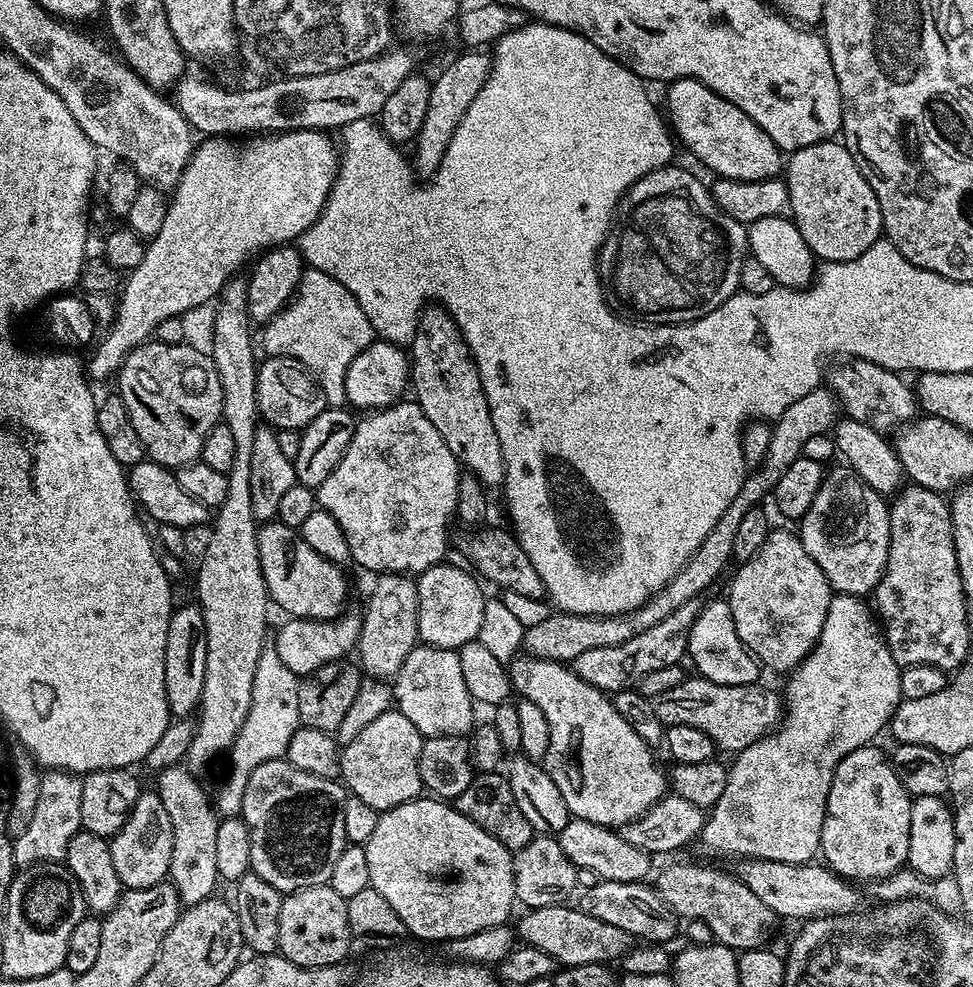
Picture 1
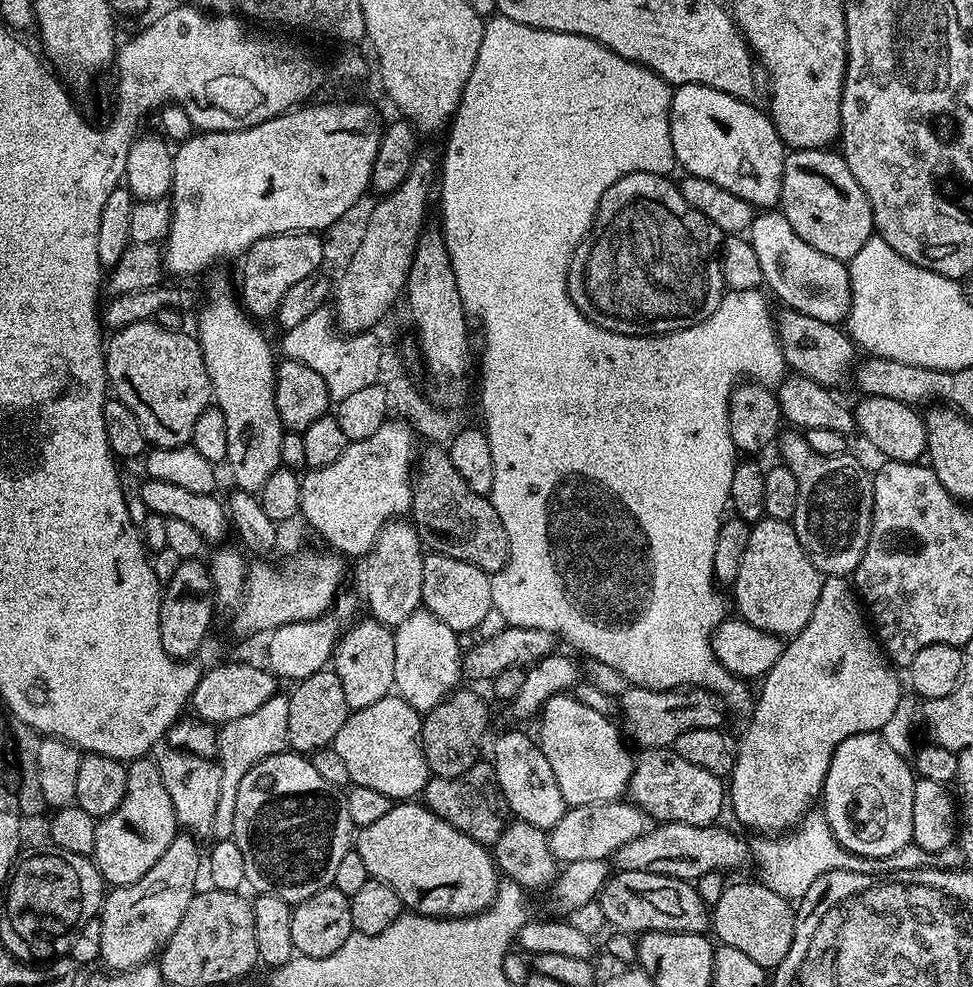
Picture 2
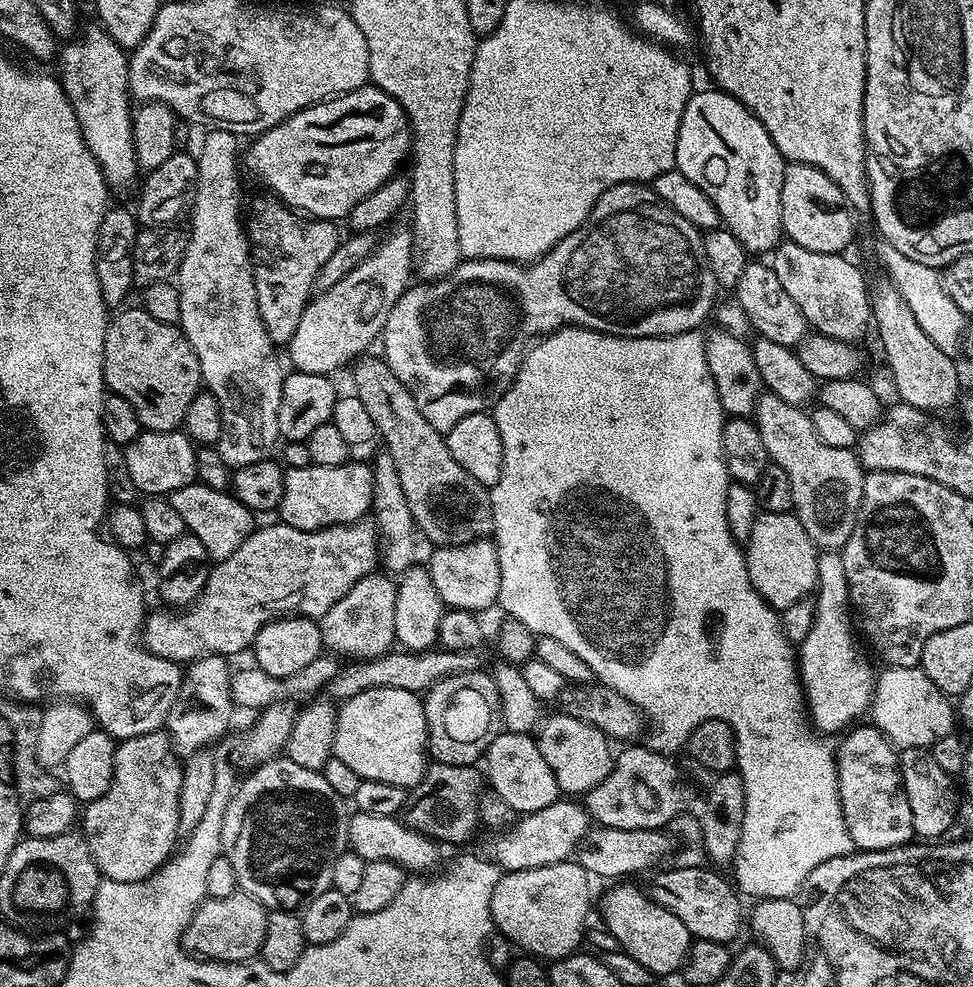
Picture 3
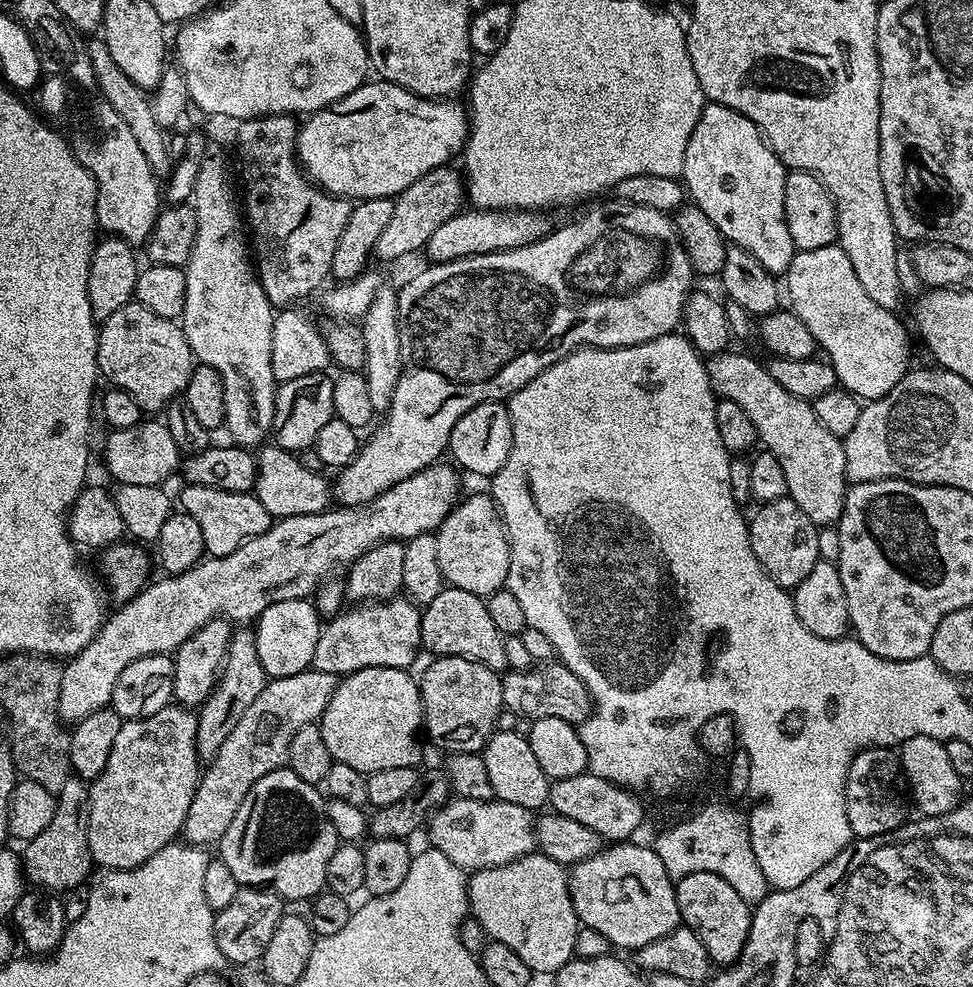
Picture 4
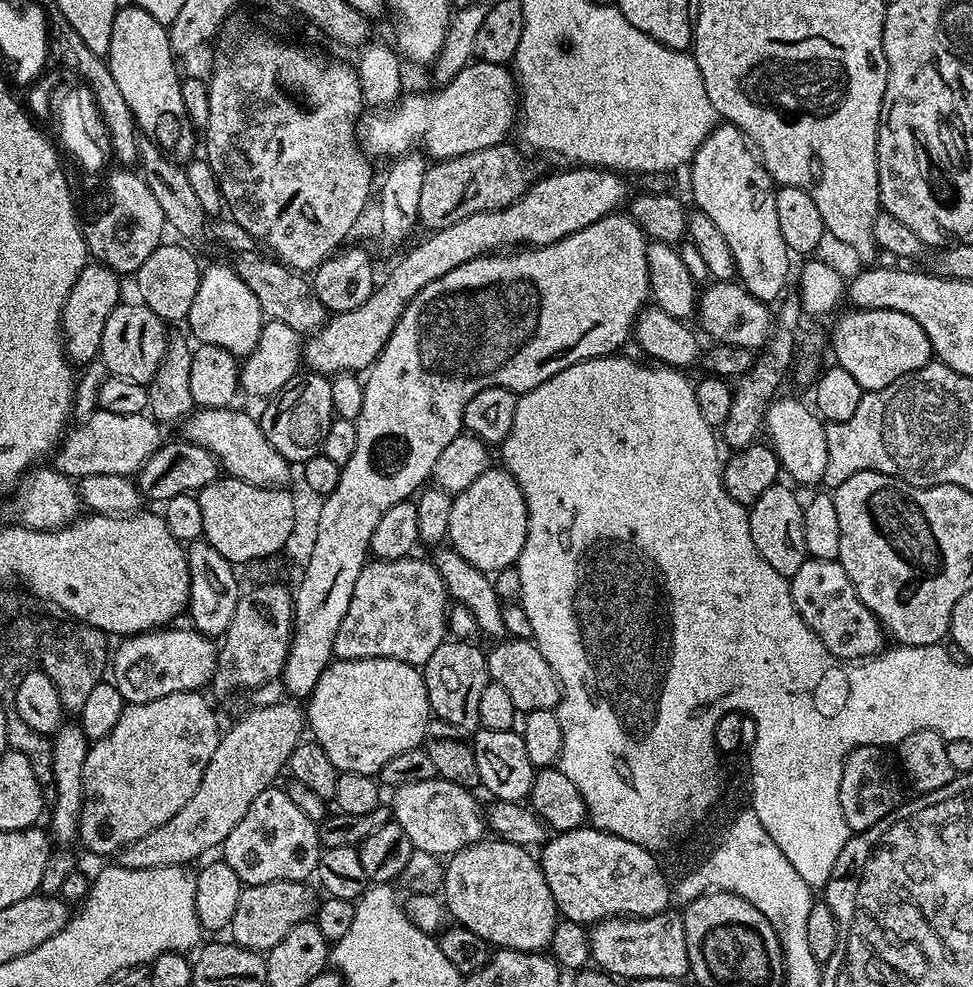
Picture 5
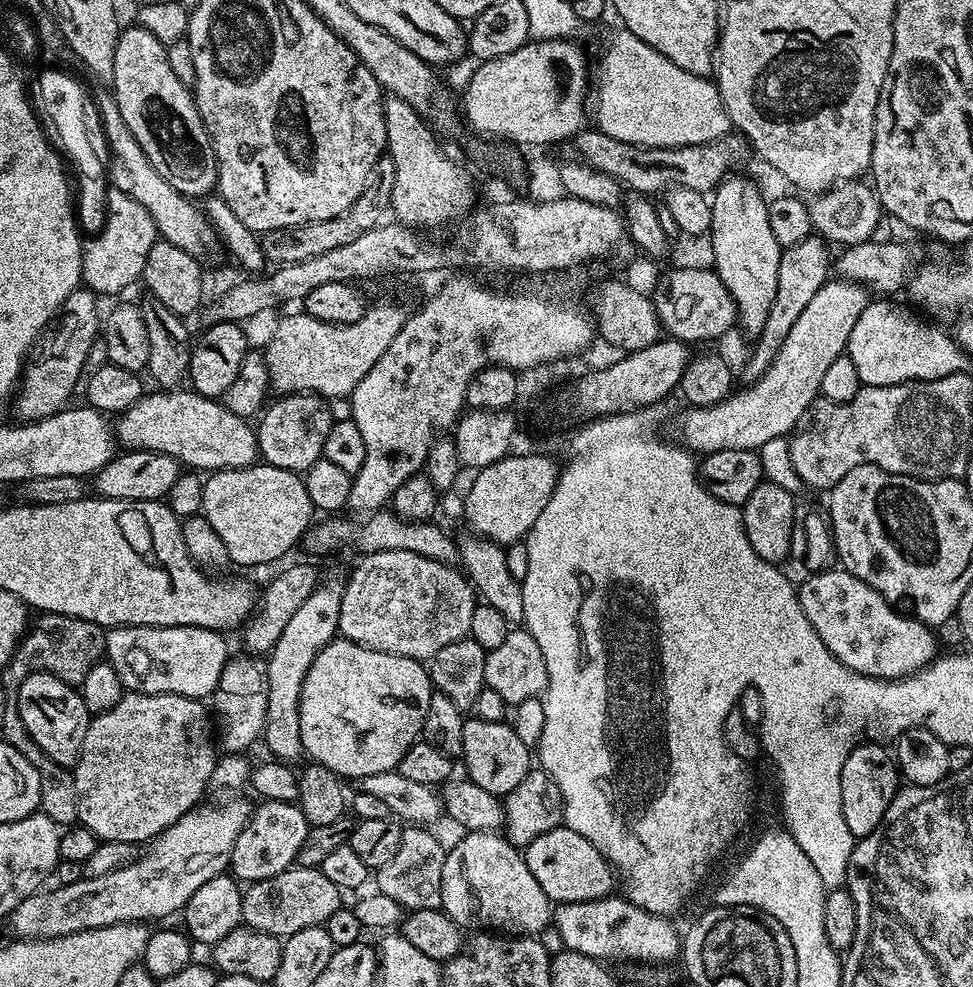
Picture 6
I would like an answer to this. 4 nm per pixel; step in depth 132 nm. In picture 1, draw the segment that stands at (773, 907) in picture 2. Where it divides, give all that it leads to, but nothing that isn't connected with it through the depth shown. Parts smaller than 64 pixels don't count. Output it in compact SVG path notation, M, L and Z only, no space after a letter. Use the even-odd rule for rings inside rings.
M672 864L660 872L660 877L654 881L654 887L660 893L665 906L677 917L685 921L701 920L708 925L713 932L714 941L727 946L733 950L747 950L761 947L764 940L772 932L772 927L778 924L778 917L772 913L770 906L764 905L753 892L751 892L739 875L723 872L720 868L707 868L704 864Z

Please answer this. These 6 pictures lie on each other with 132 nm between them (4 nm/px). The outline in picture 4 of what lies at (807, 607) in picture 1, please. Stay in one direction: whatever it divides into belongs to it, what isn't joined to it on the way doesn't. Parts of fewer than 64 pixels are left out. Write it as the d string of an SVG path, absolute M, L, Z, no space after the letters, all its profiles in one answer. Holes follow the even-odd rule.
M790 499L769 500L761 503L760 508L748 520L748 537L760 567L766 570L778 586L794 590L814 570L818 554L818 526L802 514L798 502Z

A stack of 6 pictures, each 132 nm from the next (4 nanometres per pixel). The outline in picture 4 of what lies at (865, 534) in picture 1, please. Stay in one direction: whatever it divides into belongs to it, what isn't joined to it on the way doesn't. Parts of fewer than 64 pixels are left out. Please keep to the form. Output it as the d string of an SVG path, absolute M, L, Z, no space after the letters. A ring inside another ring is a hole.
M725 350L717 352L715 356L707 361L708 377L712 383L712 391L717 397L738 402L742 410L750 417L750 422L754 422L756 439L769 452L778 458L782 466L782 474L786 474L786 486L788 487L787 499L798 502L802 509L802 514L810 518L817 526L832 526L839 521L844 505L844 495L847 494L850 482L846 478L846 454L844 453L844 441L839 436L830 434L822 422L814 414L811 403L802 398L794 398L794 394L789 394L787 390L782 390L774 378L770 378L767 367L763 363L759 364L752 356L747 356L744 352L732 352Z

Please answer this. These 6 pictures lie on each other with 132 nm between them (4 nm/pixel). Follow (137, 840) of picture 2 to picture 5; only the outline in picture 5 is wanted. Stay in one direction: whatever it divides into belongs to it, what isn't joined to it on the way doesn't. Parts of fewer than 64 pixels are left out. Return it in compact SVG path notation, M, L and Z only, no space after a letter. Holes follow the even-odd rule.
M200 690L166 694L154 701L128 704L122 710L122 718L118 718L114 730L110 730L110 734L106 734L106 738L91 741L84 763L84 801L82 802L79 843L84 843L90 851L97 852L100 856L106 855L107 852L119 853L120 849L125 848L130 842L142 838L142 834L150 834L150 830L158 830L158 826L162 826L162 822L170 822L170 818L174 818L174 814L178 814L178 810L182 810L182 806L186 806L186 802L190 802L190 798L194 798L194 794L198 790L198 782L202 782L202 774L206 770L210 758L214 758L214 750L222 735L222 727L220 728L219 722L216 721L216 712L212 709L211 702L213 703L213 701L207 695L204 697L204 694Z

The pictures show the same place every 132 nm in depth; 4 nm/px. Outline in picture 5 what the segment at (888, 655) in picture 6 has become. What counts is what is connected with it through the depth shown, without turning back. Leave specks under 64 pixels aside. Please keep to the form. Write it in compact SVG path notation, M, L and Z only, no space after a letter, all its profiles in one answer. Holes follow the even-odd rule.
M806 559L798 574L790 578L792 601L806 626L840 660L863 662L885 647L886 633L876 616L864 605L854 590L851 578L839 560Z

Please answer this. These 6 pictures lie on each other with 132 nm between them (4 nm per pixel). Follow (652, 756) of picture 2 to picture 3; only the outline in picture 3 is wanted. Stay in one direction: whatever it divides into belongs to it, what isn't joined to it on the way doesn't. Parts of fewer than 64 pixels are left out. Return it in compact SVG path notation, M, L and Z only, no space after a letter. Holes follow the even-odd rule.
M633 743L615 757L610 774L591 790L583 793L582 803L599 827L614 830L663 829L685 811L688 784L671 755L655 752L650 746ZM633 747L633 748L632 748ZM668 824L668 825L664 825Z

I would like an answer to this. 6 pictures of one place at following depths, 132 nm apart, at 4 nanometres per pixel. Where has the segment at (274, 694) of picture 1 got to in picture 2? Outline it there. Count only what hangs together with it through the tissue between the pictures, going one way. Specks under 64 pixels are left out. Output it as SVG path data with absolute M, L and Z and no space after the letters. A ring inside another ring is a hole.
M277 694L262 702L258 710L242 714L242 718L234 718L234 722L225 724L219 729L218 759L222 770L222 790L218 793L218 810L214 810L212 836L216 840L232 839L234 802L238 798L238 786L242 786L242 778L246 778L246 774L250 774L250 770L258 766L258 762L288 748L286 718L290 718L290 702L287 695Z

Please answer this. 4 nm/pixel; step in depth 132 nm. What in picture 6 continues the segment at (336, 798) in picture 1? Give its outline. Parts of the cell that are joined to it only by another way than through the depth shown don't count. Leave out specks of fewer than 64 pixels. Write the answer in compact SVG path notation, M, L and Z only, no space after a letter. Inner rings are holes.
M266 800L253 811L248 825L238 834L232 847L230 872L237 881L255 882L274 874L282 874L297 863L309 825L302 810L295 804Z

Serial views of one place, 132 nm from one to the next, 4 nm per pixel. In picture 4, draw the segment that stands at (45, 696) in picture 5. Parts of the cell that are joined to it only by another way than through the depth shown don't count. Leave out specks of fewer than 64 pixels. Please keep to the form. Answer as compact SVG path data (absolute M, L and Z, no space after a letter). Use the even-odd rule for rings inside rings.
M70 778L62 790L55 793L55 798L56 809L50 826L23 845L22 867L24 879L33 889L63 894L85 883L88 875L93 875L94 861L88 841L88 784L79 778Z

